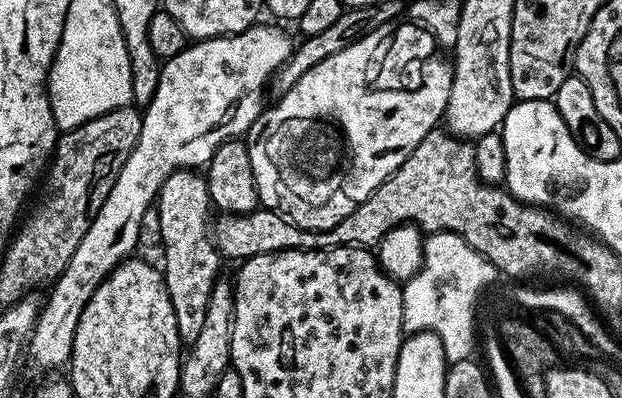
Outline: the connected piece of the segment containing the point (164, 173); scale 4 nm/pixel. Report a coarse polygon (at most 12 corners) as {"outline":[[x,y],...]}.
{"outline":[[280,26],[161,63],[107,201],[29,339],[68,364],[87,301],[134,254],[176,171],[262,113],[294,41]]}

